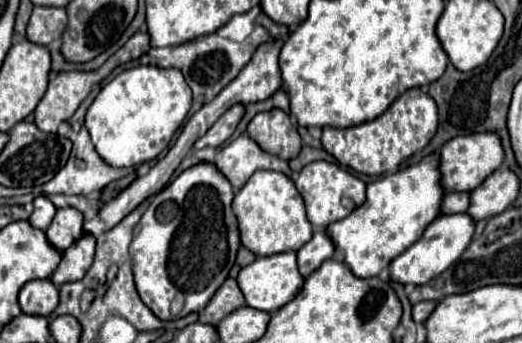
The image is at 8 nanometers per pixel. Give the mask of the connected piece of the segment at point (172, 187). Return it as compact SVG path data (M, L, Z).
M196 164L184 170L182 174L178 174L174 182L170 182L164 190L160 190L152 198L148 210L140 218L138 226L134 228L134 240L130 244L134 282L138 284L138 294L142 302L160 320L174 318L170 314L170 302L178 294L184 294L184 308L180 316L186 316L190 312L200 312L210 302L210 298L220 288L220 284L228 278L228 272L240 248L240 230L238 230L238 220L232 212L232 198L234 194L230 182L226 182L226 178L220 174L220 170L214 164Z

